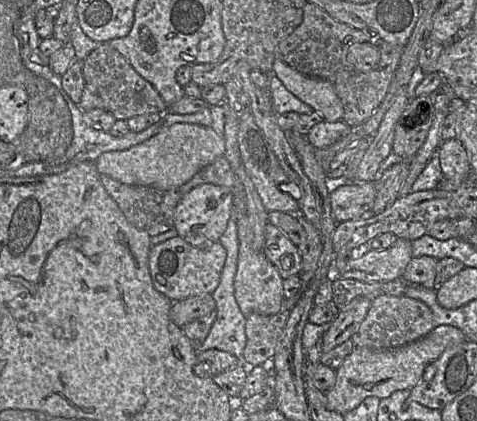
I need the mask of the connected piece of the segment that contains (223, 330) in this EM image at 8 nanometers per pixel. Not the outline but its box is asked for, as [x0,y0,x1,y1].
[201,216,247,358]

